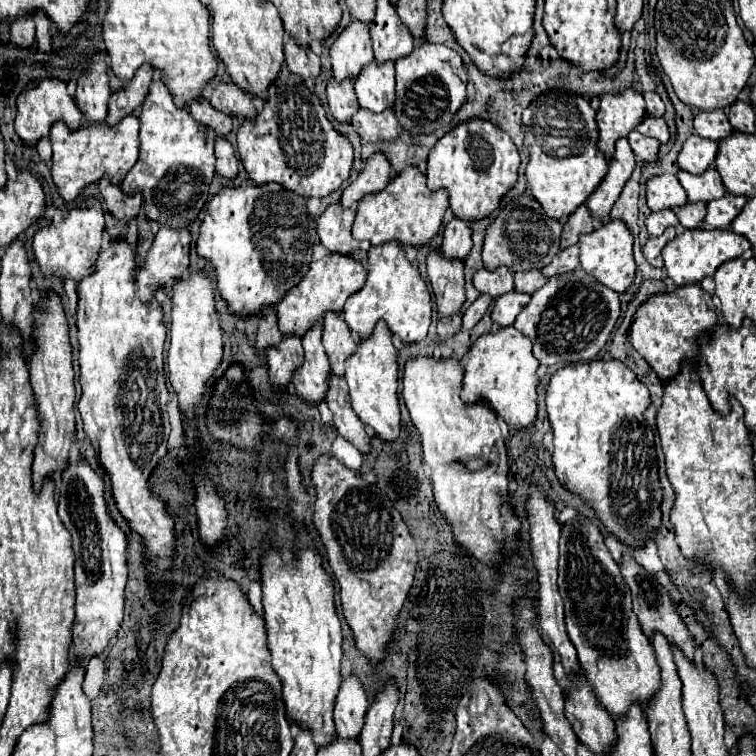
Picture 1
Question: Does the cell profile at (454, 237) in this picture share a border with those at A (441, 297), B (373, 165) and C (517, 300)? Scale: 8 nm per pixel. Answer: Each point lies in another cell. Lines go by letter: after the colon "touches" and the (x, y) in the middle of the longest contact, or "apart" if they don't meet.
A: touches (450, 258)
B: apart
C: apart

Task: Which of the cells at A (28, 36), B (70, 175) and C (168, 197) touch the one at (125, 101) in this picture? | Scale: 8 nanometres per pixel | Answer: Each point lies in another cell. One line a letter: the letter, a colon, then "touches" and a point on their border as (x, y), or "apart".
A: apart
B: touches (119, 120)
C: touches (145, 96)

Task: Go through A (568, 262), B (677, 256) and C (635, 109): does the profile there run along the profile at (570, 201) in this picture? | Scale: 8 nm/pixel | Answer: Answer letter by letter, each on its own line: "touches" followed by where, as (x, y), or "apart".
A: apart
B: apart
C: touches (597, 139)

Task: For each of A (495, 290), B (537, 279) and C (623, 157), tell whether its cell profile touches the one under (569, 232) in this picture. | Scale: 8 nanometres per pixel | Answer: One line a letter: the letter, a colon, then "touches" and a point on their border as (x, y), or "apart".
A: apart
B: apart
C: touches (588, 210)

